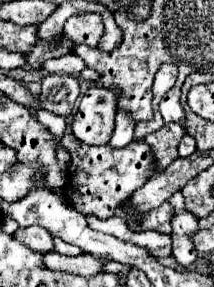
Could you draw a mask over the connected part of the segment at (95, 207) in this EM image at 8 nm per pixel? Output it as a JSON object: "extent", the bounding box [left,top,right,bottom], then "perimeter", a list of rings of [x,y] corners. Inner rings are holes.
{"extent":[61,133,157,219],"perimeter":[[[67,133],[61,143],[71,153],[69,181],[63,187],[63,197],[80,213],[93,213],[99,219],[115,215],[115,209],[155,173],[157,159],[147,143],[129,143],[127,147],[113,151],[107,145],[91,147],[85,143],[77,143],[71,133]],[[97,181],[109,181],[109,183],[97,183]]]}

